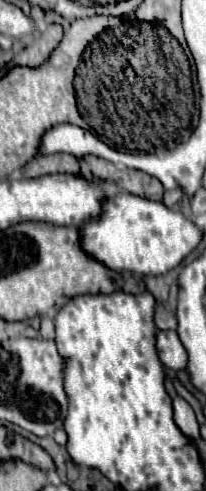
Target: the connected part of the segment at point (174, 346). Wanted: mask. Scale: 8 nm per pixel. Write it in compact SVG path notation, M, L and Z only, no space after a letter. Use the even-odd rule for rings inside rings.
M158 331L156 351L164 367L180 371L186 367L186 349L174 331Z

